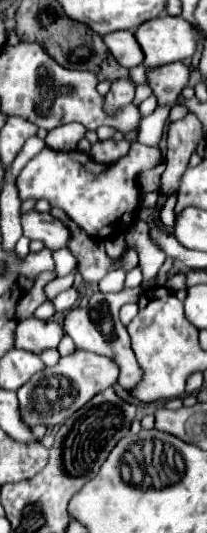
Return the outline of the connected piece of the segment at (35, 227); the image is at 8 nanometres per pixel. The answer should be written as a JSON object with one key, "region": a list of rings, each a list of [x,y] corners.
{"region":[[[36,209],[22,215],[22,229],[26,237],[44,241],[44,245],[52,251],[66,247],[70,237],[70,231],[60,221],[56,221],[50,213],[38,213]]]}

